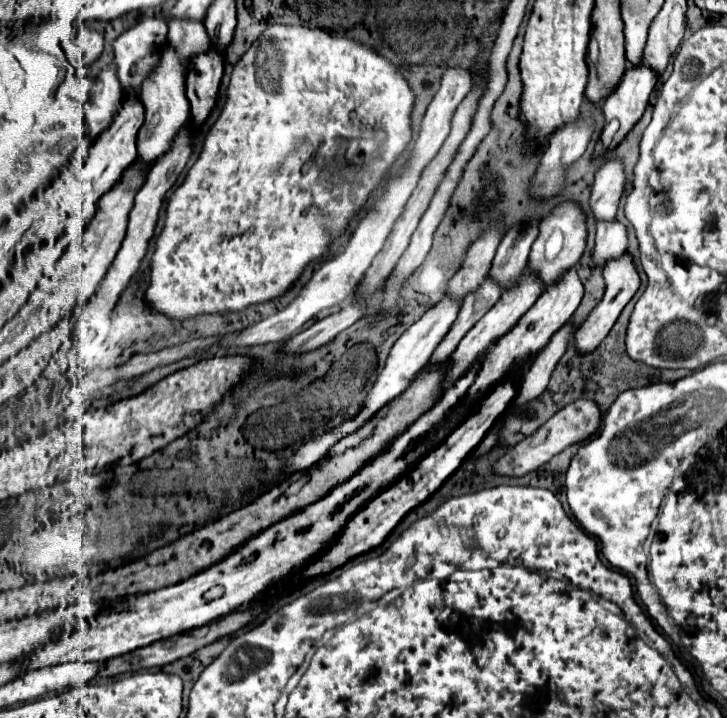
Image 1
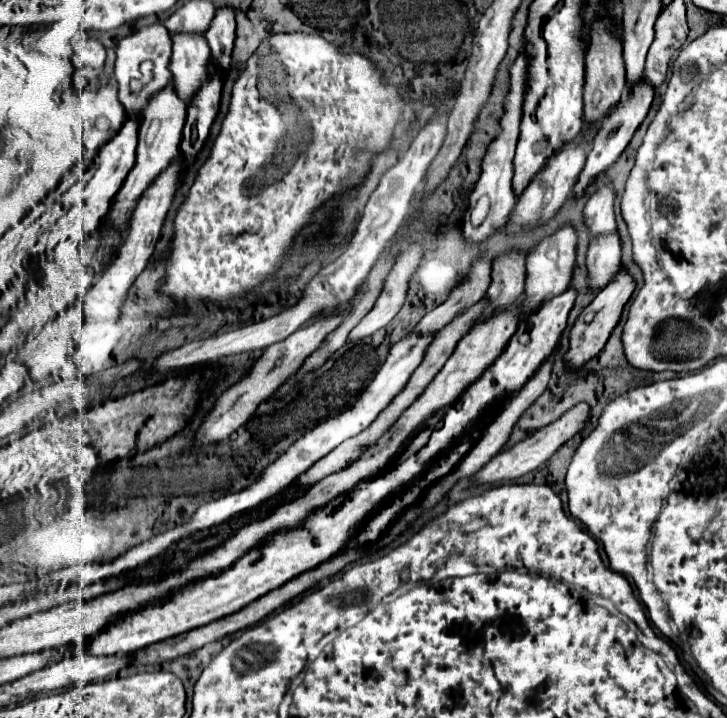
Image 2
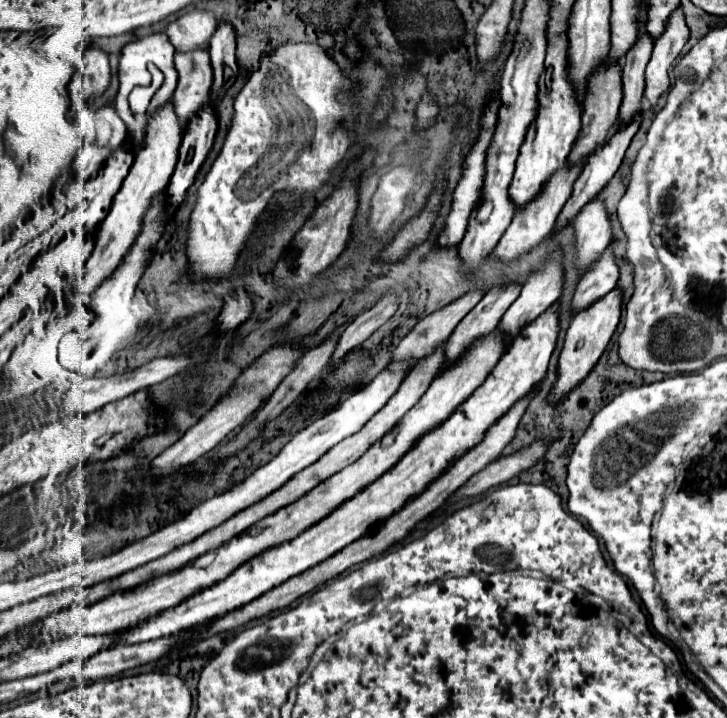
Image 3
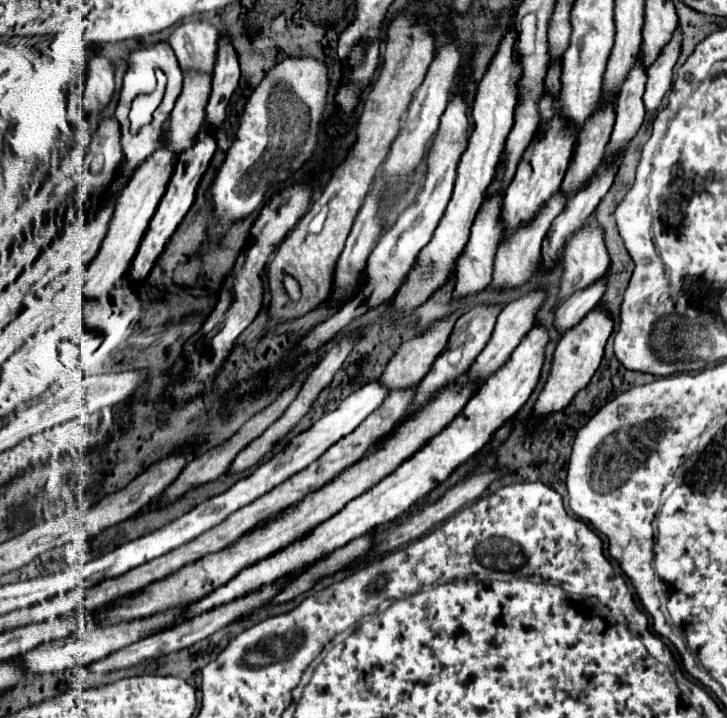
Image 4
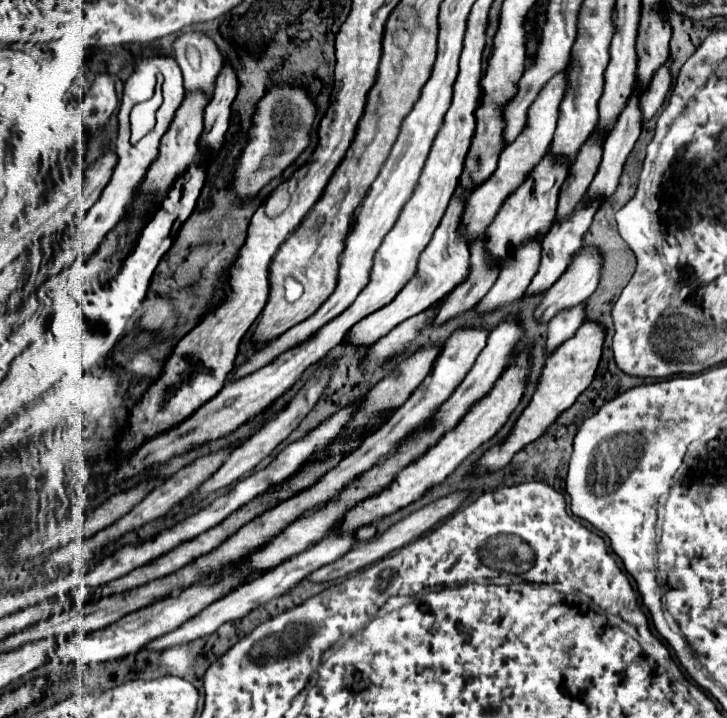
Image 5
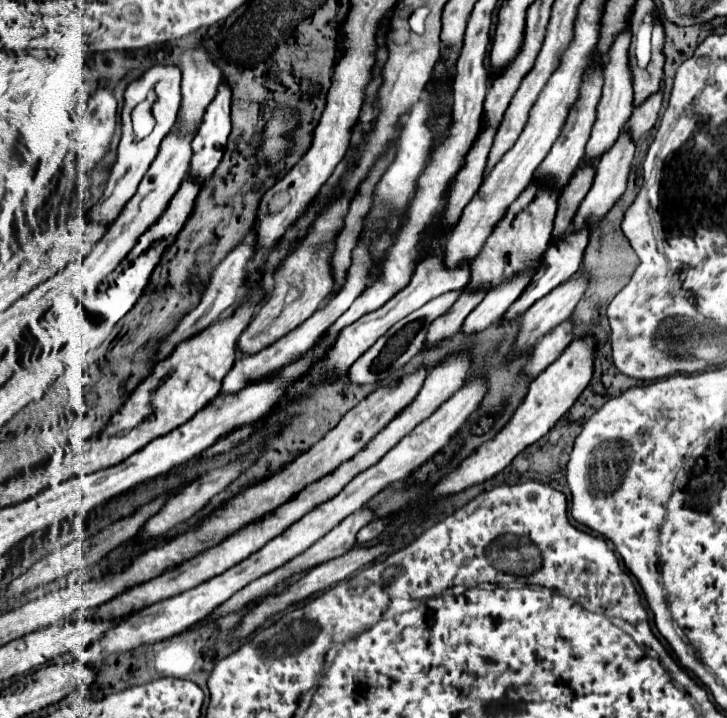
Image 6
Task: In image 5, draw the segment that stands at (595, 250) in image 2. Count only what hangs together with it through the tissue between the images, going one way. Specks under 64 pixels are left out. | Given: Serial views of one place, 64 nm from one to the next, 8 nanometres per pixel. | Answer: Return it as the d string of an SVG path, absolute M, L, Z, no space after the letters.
M584 302L578 304L576 308L570 308L568 312L560 312L560 316L556 316L556 320L552 320L552 324L548 324L546 346L544 346L546 356L550 356L558 346L562 346L566 340L570 340L576 334L576 330L584 322L582 310L584 310Z

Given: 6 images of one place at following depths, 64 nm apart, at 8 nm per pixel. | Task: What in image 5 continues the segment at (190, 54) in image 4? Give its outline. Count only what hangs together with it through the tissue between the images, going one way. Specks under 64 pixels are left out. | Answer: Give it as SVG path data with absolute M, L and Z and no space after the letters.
M184 32L178 36L174 52L176 52L176 62L184 74L184 90L204 92L210 98L214 92L214 82L222 70L222 56L218 52L218 46L204 32Z

